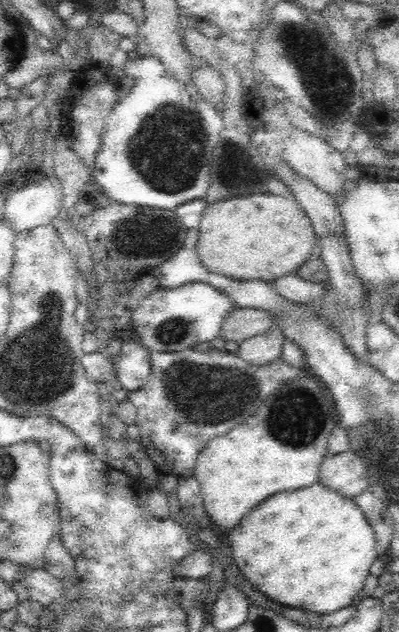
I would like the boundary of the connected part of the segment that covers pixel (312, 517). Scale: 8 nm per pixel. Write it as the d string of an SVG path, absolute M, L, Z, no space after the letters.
M318 482L306 486L306 488L298 488L297 491L279 492L276 496L269 496L268 500L264 500L262 504L258 504L258 508L254 508L254 512L244 515L238 526L227 532L231 556L234 558L234 562L236 562L236 566L240 569L242 575L250 582L250 585L253 585L262 595L274 600L274 602L292 606L292 608L304 608L304 610L318 612L318 614L330 614L330 612L337 612L347 607L353 609L356 595L360 590L363 590L366 579L370 576L370 568L377 559L375 532L364 513L357 507L352 498L346 498Z

